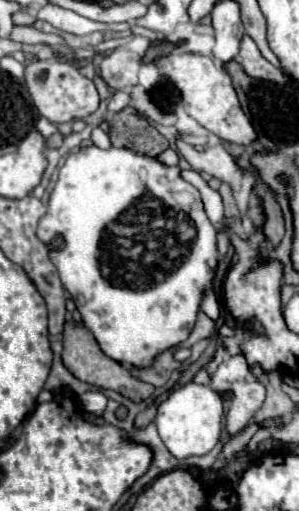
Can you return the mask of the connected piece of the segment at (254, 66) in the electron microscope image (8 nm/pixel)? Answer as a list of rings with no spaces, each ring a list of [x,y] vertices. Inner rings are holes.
[[[245,33],[241,39],[241,49],[237,55],[237,61],[243,65],[243,69],[247,71],[247,75],[255,77],[255,79],[265,79],[265,81],[277,81],[277,77],[283,75],[281,69],[273,67],[269,61],[265,61],[257,49],[257,45],[253,43],[253,39],[249,39],[249,35]]]

